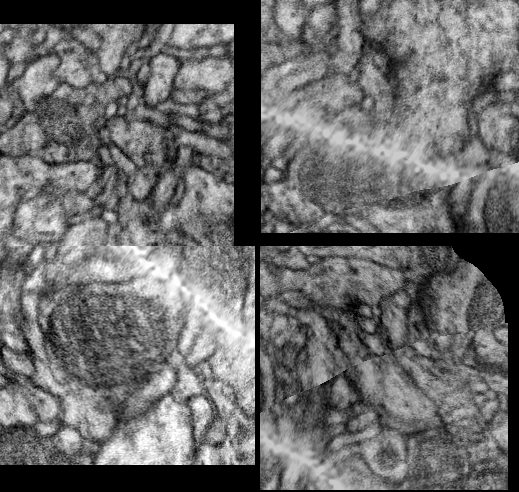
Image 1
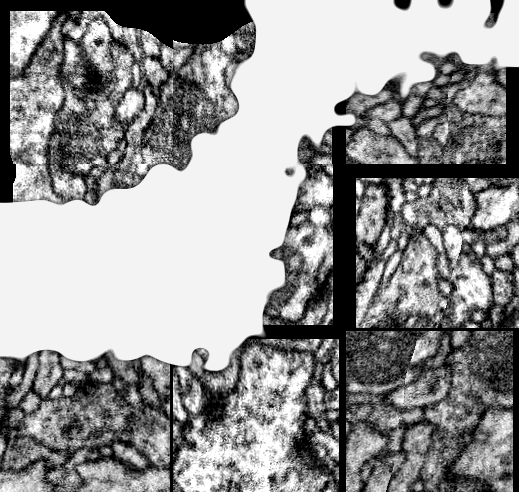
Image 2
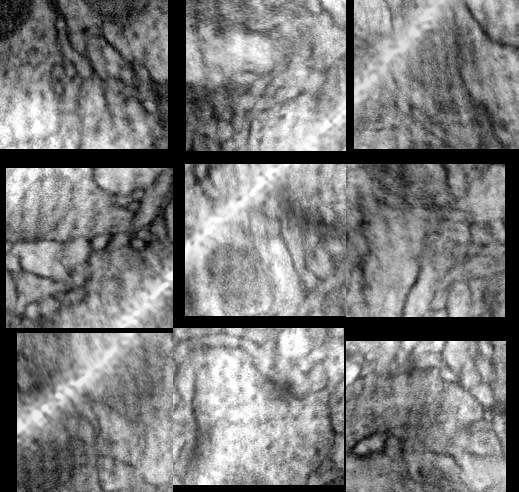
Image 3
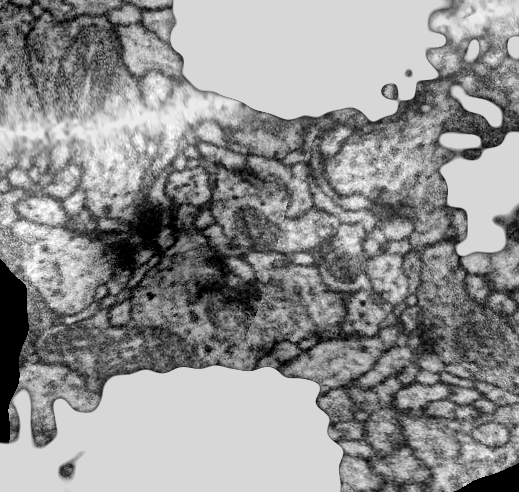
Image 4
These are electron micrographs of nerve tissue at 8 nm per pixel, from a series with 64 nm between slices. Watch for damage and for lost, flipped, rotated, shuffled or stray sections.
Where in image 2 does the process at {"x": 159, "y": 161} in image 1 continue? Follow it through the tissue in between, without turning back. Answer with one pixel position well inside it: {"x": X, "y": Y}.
{"x": 387, "y": 112}

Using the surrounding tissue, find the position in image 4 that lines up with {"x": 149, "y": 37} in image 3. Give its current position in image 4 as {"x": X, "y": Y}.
{"x": 51, "y": 258}

